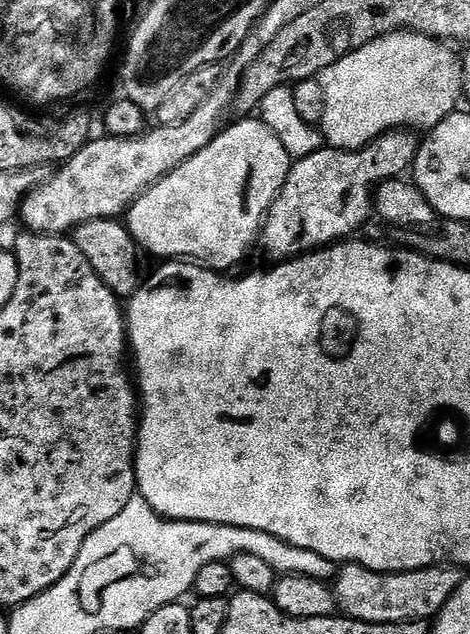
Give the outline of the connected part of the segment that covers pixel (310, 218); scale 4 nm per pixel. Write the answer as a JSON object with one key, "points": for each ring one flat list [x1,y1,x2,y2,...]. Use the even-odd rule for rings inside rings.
{"points":[[396,131,394,133,381,135,376,139,376,141,369,143,364,149,333,149,330,147,324,147,322,149,318,149,313,155,309,155,305,159,294,162,291,166,291,170,289,171,289,175,287,176,285,187,281,187,281,191,277,195,277,199,273,203,273,207,267,213,267,219,263,222,263,228,261,230,261,245,264,245,264,247,267,248,268,255,272,257,270,260,275,263,290,261,293,257,303,256,304,253,313,253,317,249,322,249,328,245,333,245,340,241,346,241,354,238,356,234,358,234,355,232,357,232,367,220,372,220,373,198,379,188,379,184,381,184,382,181,394,181,402,178,404,174,406,174,403,172,405,172,406,169,408,172,408,170,414,166,415,156,417,155,420,144,420,138,416,136,414,132]]}

